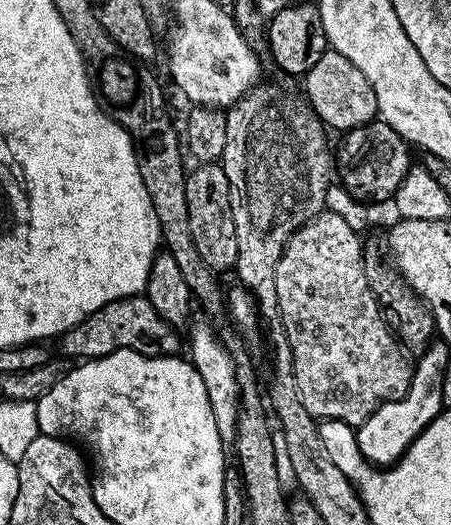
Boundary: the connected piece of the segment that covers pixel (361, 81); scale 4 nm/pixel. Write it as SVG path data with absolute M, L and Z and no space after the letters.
M326 51L303 75L305 81L305 97L313 108L313 113L325 125L333 129L348 131L355 127L366 125L378 116L377 100L371 83L367 83L367 75L347 59L347 55L339 55L332 51Z

